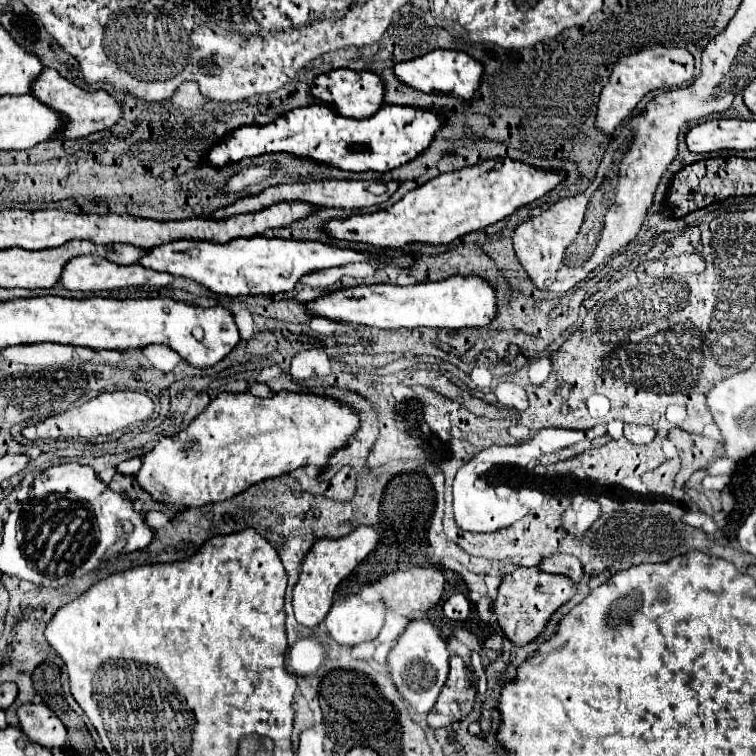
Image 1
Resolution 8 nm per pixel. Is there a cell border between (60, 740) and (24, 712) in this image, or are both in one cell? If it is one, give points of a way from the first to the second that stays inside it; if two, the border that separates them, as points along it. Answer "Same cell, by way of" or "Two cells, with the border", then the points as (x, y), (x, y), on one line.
Same cell, by way of (51, 736)

